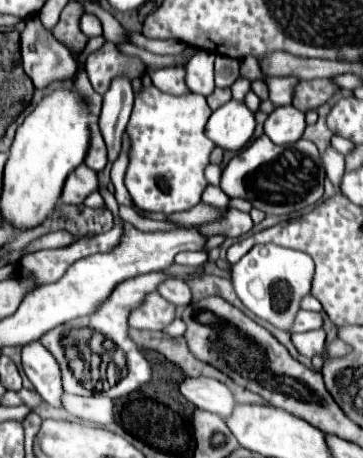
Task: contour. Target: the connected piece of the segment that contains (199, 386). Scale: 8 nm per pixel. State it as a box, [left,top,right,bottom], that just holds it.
[179,377,237,417]

